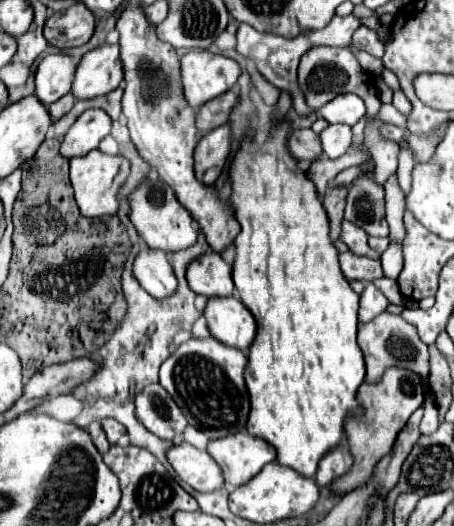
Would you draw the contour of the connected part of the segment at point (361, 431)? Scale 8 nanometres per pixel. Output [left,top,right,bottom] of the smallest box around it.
[331,369,423,497]

